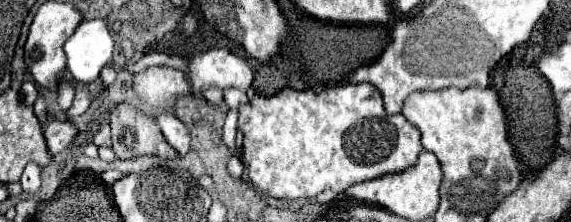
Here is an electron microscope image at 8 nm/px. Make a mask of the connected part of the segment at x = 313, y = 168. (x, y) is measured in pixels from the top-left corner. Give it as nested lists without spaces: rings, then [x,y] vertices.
[[[338,84],[320,94],[284,88],[268,98],[256,96],[250,104],[240,106],[238,130],[244,134],[242,162],[248,170],[248,184],[276,200],[316,198],[324,190],[342,196],[346,188],[358,182],[404,172],[416,164],[424,150],[420,144],[420,130],[402,114],[388,116],[382,94],[372,84]]]

